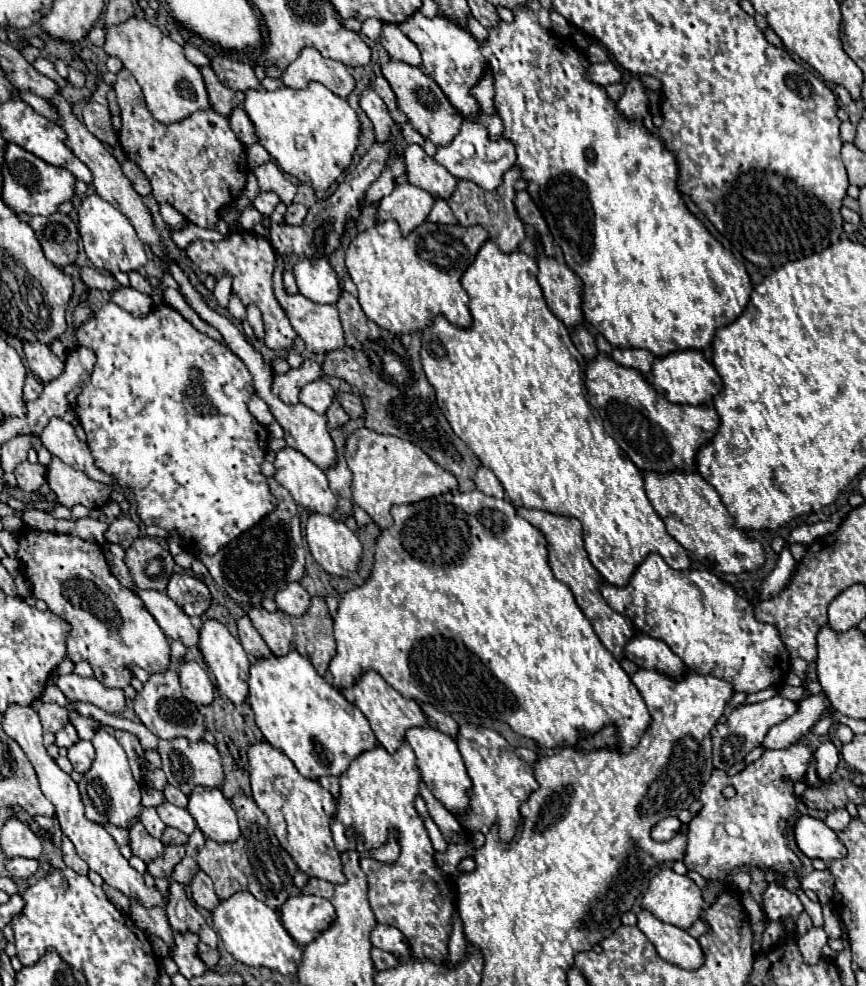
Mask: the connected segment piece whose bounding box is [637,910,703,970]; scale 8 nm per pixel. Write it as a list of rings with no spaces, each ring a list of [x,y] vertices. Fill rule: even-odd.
[[[641,910],[637,914],[637,928],[655,944],[655,950],[663,960],[669,960],[671,964],[689,970],[703,964],[703,952],[699,948],[699,942],[685,930],[673,924],[663,924],[647,910]]]

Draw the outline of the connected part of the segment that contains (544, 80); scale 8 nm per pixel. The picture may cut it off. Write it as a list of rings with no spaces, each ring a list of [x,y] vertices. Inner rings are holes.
[[[517,6],[513,10],[515,20],[511,24],[505,24],[503,20],[489,30],[487,40],[479,42],[467,28],[459,26],[457,22],[449,20],[443,14],[437,14],[435,18],[427,18],[421,12],[415,12],[413,16],[409,16],[405,22],[399,24],[401,32],[415,42],[415,46],[419,48],[421,56],[423,56],[423,68],[425,72],[439,84],[439,88],[443,90],[443,94],[447,96],[447,100],[451,102],[453,108],[457,108],[461,112],[461,116],[465,120],[475,122],[481,116],[481,106],[475,100],[475,96],[471,94],[471,88],[475,88],[479,84],[479,80],[491,72],[493,80],[495,80],[495,110],[503,120],[503,136],[507,140],[513,142],[515,152],[517,152],[517,162],[515,166],[521,168],[521,178],[527,182],[527,192],[533,198],[533,202],[537,204],[537,208],[541,210],[555,242],[561,246],[563,256],[567,266],[583,280],[583,316],[585,322],[589,322],[595,330],[599,330],[609,344],[617,346],[617,348],[647,348],[649,352],[653,352],[653,356],[665,356],[665,352],[675,352],[677,348],[697,348],[703,350],[705,346],[711,344],[713,334],[717,328],[731,324],[733,320],[737,320],[737,316],[741,316],[741,312],[745,310],[749,296],[753,292],[753,284],[749,280],[749,274],[745,270],[745,266],[729,252],[721,246],[721,242],[717,242],[711,232],[703,226],[701,220],[697,220],[689,208],[683,202],[683,196],[677,188],[677,180],[679,180],[679,162],[675,158],[675,154],[665,146],[665,140],[657,134],[657,132],[649,132],[641,120],[629,120],[625,118],[619,110],[617,104],[607,96],[605,88],[599,84],[593,84],[587,78],[587,68],[589,68],[589,60],[585,58],[583,52],[579,50],[571,50],[569,42],[561,36],[551,34],[549,30],[545,30],[539,24],[539,18],[535,16],[535,12],[529,6]]]

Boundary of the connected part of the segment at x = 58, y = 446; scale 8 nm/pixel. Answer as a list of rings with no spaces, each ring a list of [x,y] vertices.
[[[53,418],[45,430],[41,432],[41,442],[43,446],[57,458],[61,458],[65,464],[73,466],[73,468],[81,468],[89,478],[93,480],[99,480],[99,482],[105,482],[109,486],[117,486],[115,478],[107,476],[105,472],[101,472],[95,462],[93,462],[93,456],[87,448],[87,444],[83,444],[77,436],[75,436],[75,430],[69,422],[61,420],[61,418]]]

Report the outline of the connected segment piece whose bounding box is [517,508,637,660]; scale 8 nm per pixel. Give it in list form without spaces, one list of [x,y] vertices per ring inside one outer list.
[[[517,508],[517,514],[523,516],[525,520],[529,520],[547,540],[549,544],[549,566],[553,570],[553,576],[561,582],[565,582],[573,596],[577,606],[583,610],[583,614],[591,620],[595,634],[599,636],[599,640],[603,642],[603,646],[617,658],[623,660],[623,646],[627,640],[631,640],[635,636],[635,626],[627,616],[621,616],[619,612],[615,612],[605,598],[599,592],[599,584],[601,584],[601,576],[599,572],[591,566],[587,552],[583,548],[583,530],[581,530],[581,522],[577,518],[571,516],[557,516],[551,512],[543,512],[543,510],[531,510],[531,508]]]

